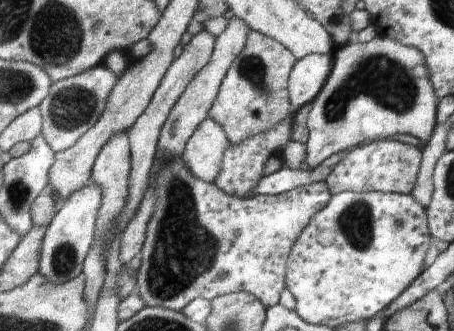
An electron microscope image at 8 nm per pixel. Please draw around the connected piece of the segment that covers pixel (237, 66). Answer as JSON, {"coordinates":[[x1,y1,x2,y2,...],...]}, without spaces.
{"coordinates":[[250,30,245,47,234,59,221,82,208,116,225,129,230,144,238,144,252,135,275,128,282,119,294,113,289,99,289,76,297,66,297,57,277,40]]}

